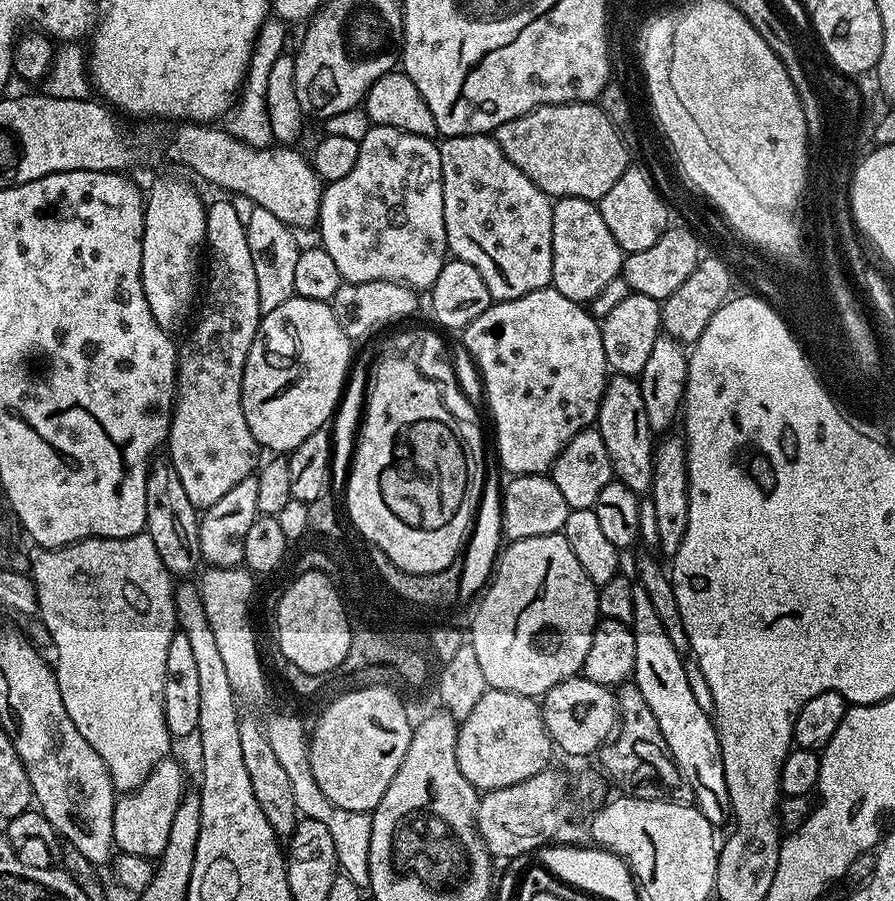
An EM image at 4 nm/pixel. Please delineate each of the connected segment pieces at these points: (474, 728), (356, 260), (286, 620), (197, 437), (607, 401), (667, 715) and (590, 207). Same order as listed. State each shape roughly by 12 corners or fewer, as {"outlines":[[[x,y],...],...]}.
{"outlines":[[[491,689],[458,724],[484,792],[534,778],[554,745],[530,696]],[[381,124],[320,200],[341,281],[430,290],[439,147]],[[320,570],[276,604],[276,644],[318,677],[350,650],[335,584]],[[211,201],[208,293],[166,445],[197,510],[258,468],[240,393],[262,315],[246,230]],[[609,375],[595,427],[615,479],[652,490],[654,434],[642,390]],[[639,586],[634,683],[695,808],[729,823],[722,750]],[[593,201],[553,203],[551,287],[587,305],[625,255]]]}

